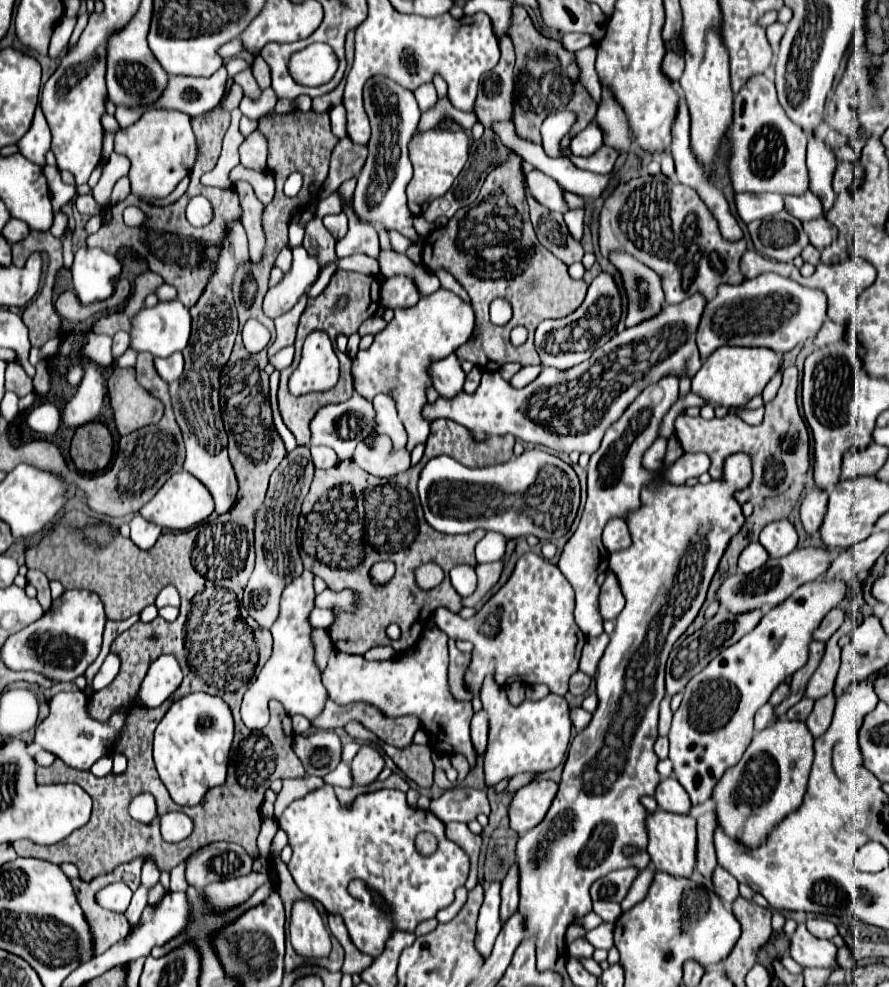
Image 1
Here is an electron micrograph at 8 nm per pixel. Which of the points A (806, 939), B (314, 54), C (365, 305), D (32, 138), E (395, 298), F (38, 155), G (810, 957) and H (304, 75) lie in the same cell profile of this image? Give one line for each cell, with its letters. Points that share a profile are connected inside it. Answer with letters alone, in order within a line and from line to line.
A G
B H
C
D F
E

